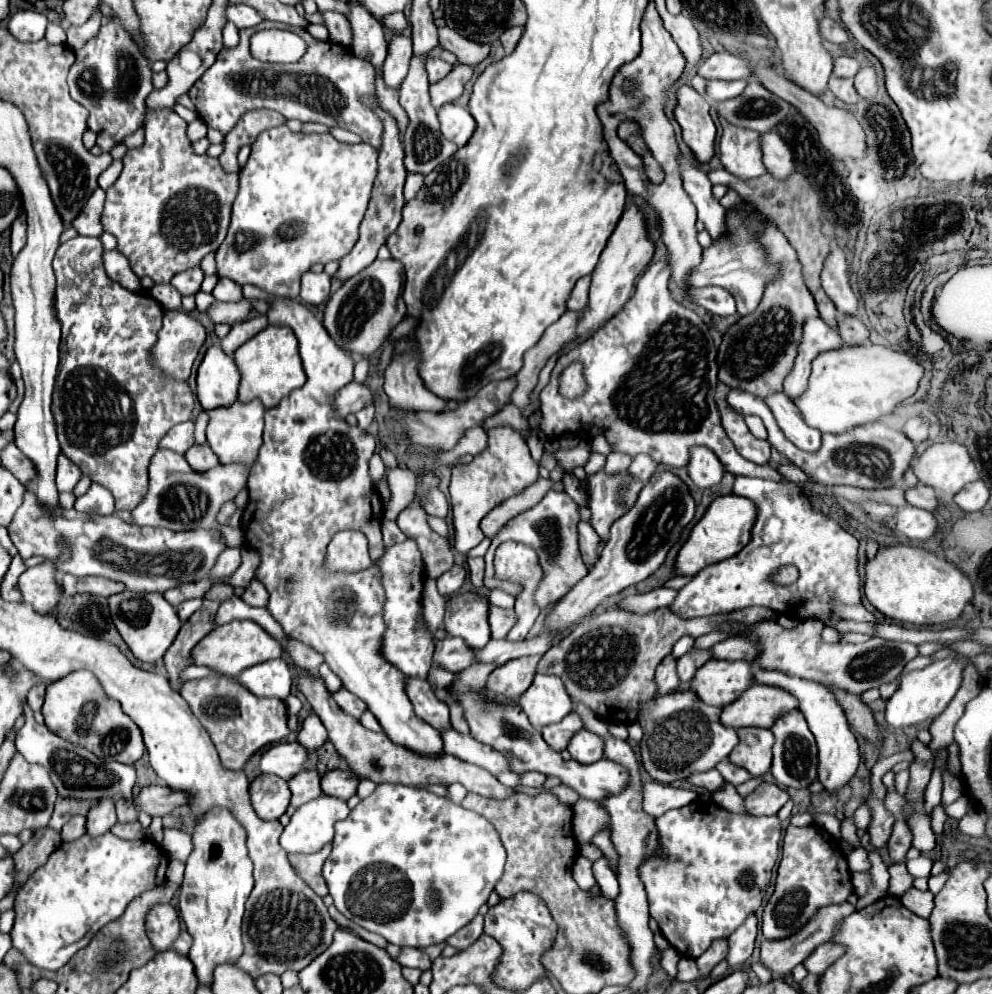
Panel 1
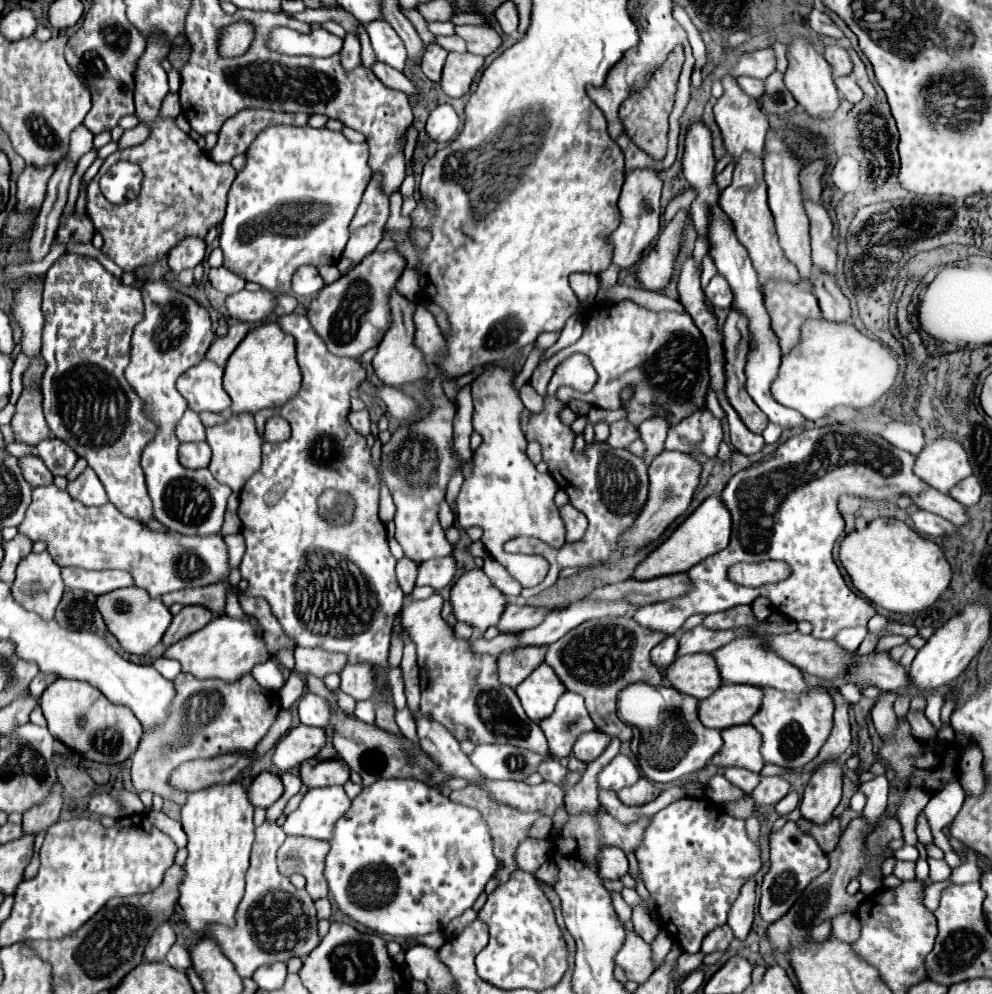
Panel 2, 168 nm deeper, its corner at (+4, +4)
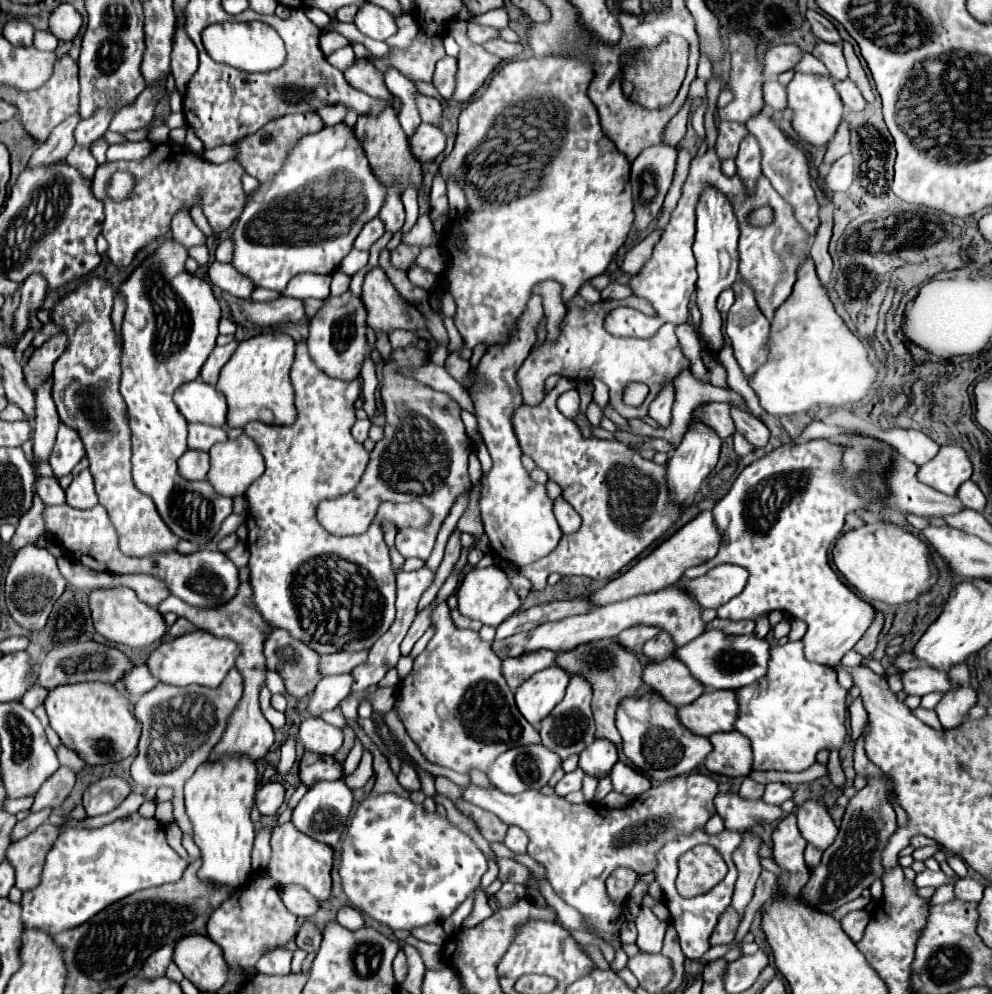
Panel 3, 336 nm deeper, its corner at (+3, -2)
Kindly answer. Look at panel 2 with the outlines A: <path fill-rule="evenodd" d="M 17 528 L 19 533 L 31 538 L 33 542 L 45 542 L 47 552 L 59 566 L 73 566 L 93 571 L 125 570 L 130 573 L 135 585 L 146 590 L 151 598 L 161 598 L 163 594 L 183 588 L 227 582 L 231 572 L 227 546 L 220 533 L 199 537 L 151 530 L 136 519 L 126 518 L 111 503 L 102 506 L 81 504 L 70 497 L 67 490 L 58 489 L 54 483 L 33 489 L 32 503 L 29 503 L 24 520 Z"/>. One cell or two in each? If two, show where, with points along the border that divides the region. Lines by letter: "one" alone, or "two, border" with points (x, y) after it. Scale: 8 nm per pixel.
A: one

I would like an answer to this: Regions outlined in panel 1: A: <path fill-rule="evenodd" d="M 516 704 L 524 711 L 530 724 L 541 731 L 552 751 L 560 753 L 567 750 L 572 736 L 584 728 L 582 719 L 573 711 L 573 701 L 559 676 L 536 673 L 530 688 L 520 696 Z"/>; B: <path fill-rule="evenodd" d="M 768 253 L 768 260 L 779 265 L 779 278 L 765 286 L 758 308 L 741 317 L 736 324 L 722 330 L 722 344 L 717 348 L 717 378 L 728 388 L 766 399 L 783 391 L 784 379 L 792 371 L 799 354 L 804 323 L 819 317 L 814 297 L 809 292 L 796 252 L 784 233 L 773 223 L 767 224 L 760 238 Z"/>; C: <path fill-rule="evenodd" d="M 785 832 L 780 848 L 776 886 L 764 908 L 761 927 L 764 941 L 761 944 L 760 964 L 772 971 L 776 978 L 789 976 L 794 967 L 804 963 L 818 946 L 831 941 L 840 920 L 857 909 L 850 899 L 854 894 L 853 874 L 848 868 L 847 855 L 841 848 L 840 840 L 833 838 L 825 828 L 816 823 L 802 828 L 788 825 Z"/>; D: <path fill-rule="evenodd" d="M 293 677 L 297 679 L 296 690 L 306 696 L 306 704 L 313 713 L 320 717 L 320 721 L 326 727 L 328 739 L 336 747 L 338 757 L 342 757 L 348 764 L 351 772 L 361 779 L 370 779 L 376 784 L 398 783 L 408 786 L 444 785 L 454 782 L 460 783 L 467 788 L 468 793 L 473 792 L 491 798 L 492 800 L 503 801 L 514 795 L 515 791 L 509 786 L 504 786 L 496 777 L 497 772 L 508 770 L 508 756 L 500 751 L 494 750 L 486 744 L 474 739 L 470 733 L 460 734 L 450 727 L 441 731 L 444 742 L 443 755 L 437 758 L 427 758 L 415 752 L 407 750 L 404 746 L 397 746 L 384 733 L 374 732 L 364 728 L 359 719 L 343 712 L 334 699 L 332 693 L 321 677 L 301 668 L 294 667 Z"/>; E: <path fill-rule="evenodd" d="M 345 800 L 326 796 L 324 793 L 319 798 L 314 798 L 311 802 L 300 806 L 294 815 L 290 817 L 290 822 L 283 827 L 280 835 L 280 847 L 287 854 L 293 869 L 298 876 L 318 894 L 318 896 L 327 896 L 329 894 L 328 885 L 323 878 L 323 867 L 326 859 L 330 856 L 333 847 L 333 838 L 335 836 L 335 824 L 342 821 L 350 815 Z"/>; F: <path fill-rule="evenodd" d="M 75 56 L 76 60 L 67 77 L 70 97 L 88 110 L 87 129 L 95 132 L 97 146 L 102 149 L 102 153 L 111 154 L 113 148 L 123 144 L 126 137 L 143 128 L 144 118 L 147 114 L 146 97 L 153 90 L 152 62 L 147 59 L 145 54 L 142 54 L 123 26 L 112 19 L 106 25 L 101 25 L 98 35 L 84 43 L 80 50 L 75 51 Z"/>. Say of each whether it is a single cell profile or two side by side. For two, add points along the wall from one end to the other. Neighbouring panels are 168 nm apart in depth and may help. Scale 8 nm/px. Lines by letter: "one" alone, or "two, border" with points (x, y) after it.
A: two, border (573, 711), (559, 721), (545, 725), (541, 730)
B: one
C: two, border (850, 900), (822, 907), (798, 931), (784, 939), (764, 939)
D: two, border (444, 753), (449, 753), (464, 761), (480, 765), (494, 775)
E: two, border (332, 843), (325, 843), (317, 851), (311, 853), (291, 853), (289, 855)
F: one

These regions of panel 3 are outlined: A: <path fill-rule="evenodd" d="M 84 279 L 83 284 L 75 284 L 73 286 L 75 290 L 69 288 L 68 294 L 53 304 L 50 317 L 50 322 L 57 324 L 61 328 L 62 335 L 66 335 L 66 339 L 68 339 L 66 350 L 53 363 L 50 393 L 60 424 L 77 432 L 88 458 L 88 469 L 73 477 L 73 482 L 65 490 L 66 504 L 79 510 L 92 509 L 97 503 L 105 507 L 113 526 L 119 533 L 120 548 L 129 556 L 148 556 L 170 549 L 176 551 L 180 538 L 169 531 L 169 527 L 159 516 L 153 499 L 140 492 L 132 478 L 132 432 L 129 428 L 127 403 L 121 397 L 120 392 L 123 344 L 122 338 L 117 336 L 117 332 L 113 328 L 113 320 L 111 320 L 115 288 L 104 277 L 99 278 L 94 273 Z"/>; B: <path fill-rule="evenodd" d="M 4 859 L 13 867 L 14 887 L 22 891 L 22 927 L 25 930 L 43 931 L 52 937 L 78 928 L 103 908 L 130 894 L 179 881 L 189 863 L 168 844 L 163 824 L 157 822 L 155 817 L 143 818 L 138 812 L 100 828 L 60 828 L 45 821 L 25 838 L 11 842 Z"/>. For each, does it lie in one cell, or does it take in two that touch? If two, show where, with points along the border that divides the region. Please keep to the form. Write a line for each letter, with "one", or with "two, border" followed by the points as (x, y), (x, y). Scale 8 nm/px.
A: two, border (88, 469), (93, 478), (93, 486), (98, 502)
B: two, border (61, 828), (46, 853), (40, 882), (22, 891)

